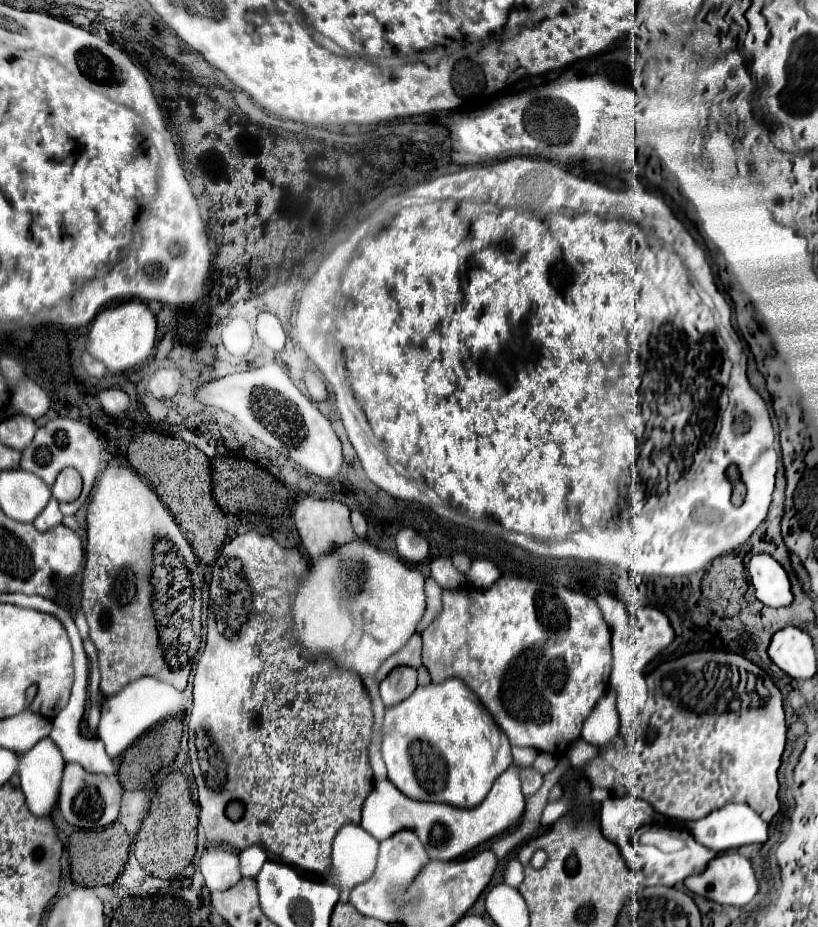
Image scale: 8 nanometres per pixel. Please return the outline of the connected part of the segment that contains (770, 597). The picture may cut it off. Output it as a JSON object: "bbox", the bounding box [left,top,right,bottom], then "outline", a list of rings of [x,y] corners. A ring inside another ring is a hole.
{"bbox":[748,553,792,607],"outline":[[[758,553],[748,563],[750,581],[756,587],[756,597],[768,607],[786,607],[792,603],[790,581],[782,565],[768,553]]]}

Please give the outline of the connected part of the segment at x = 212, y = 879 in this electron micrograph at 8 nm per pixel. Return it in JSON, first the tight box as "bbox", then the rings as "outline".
{"bbox":[200,845,242,891],"outline":[[[228,845],[206,847],[200,857],[200,869],[210,891],[226,891],[242,879],[238,853],[230,851]]]}

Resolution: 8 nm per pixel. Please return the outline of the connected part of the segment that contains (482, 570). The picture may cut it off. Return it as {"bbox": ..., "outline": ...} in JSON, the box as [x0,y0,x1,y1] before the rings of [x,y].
{"bbox":[466,559,500,589],"outline":[[[474,559],[470,571],[466,573],[466,581],[476,589],[490,587],[500,577],[500,569],[486,559]]]}

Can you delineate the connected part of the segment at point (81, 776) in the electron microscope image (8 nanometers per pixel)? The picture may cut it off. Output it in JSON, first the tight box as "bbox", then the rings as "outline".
{"bbox":[60,763,122,829],"outline":[[[68,763],[64,769],[64,779],[62,779],[62,791],[60,791],[60,813],[62,817],[78,827],[78,829],[102,829],[108,827],[110,823],[116,821],[120,813],[120,799],[122,799],[122,785],[118,781],[118,775],[98,775],[98,773],[88,773],[76,763]]]}

